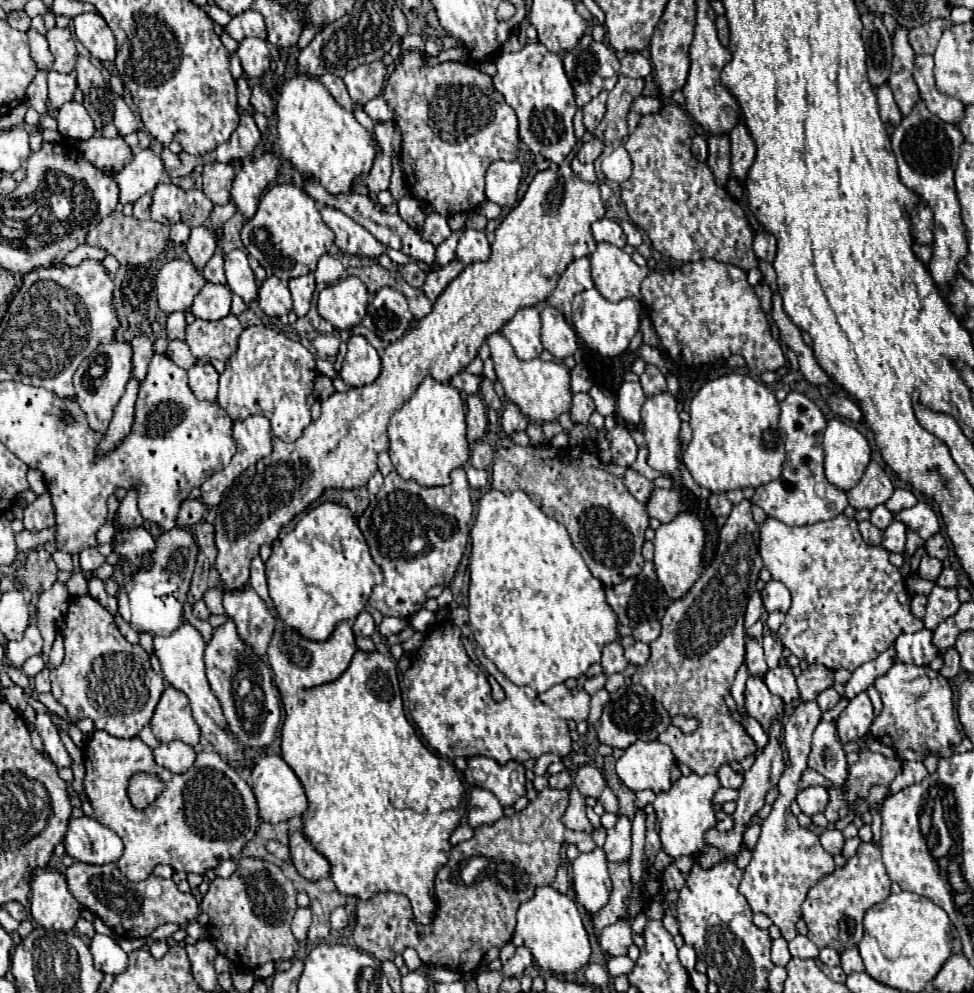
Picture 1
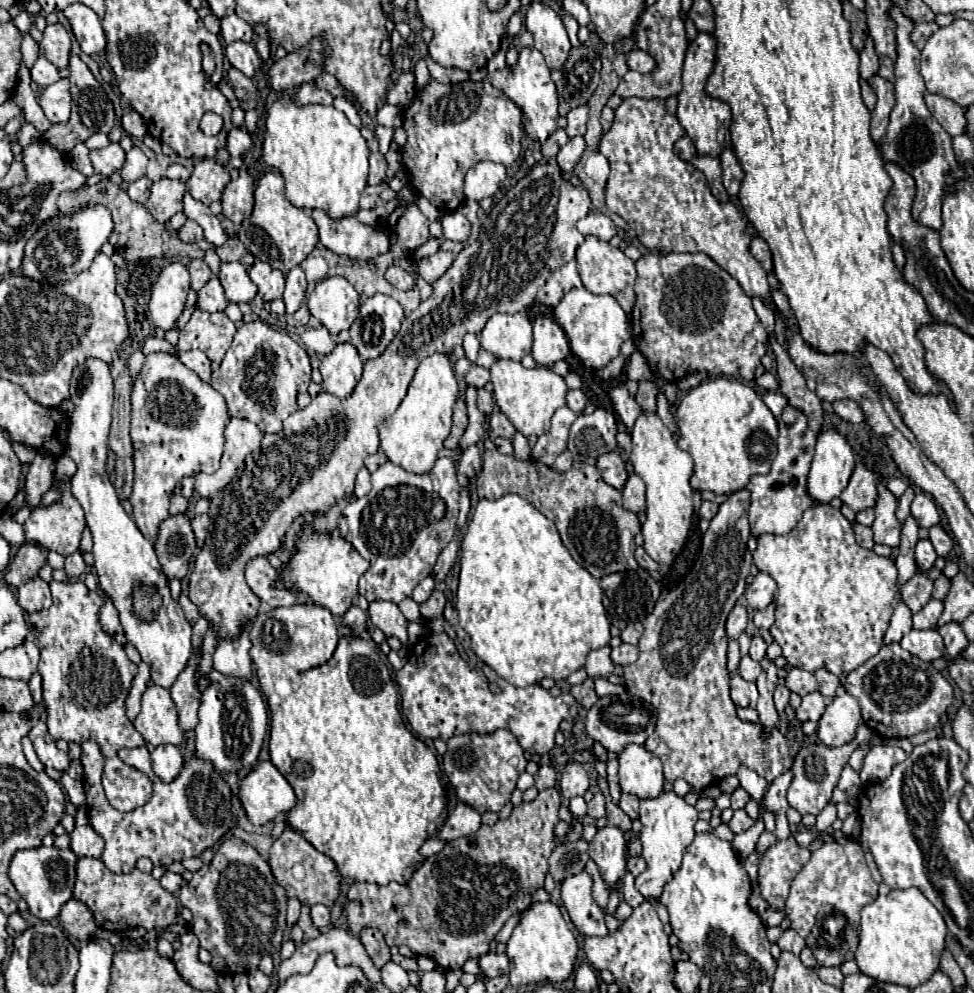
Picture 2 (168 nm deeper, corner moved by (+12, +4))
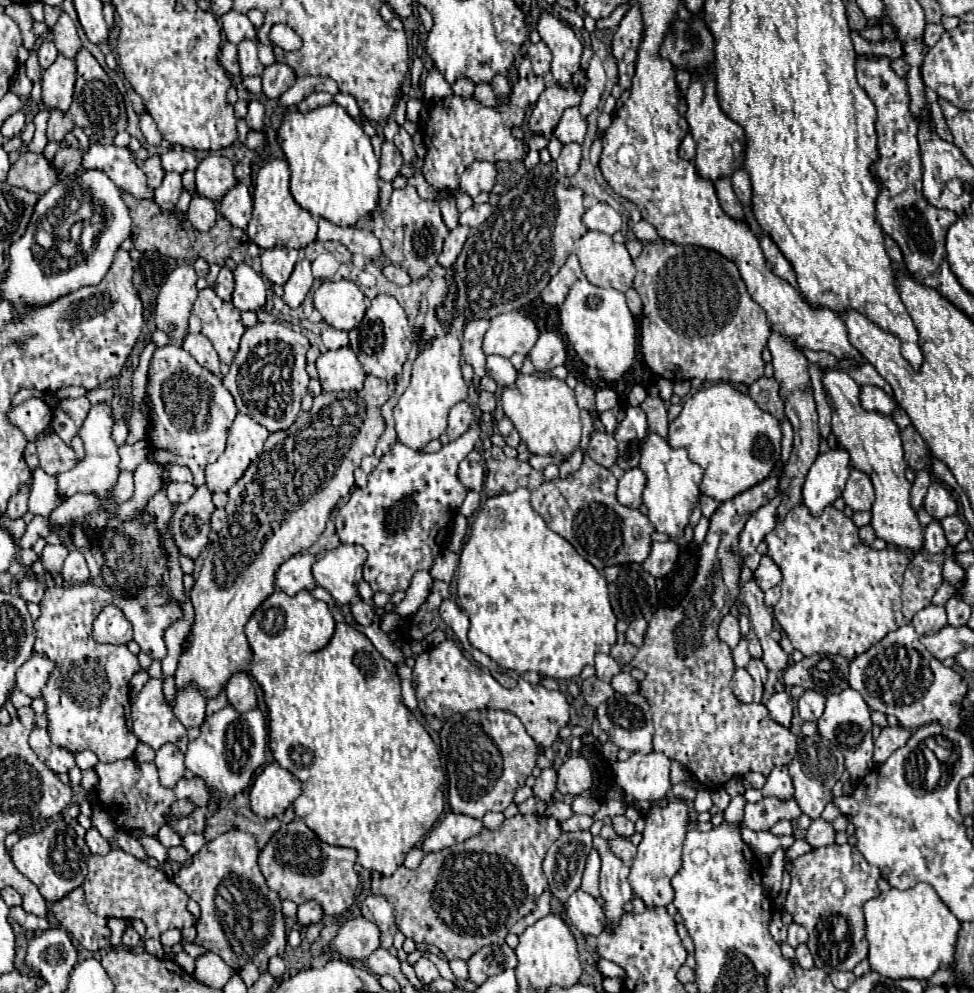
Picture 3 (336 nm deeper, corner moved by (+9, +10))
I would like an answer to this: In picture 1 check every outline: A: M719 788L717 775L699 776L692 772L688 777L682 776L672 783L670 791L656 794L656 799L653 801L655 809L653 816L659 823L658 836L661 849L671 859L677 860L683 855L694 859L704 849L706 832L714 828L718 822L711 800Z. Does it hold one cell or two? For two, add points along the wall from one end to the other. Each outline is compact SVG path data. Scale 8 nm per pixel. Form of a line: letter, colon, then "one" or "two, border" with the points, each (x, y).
A: one

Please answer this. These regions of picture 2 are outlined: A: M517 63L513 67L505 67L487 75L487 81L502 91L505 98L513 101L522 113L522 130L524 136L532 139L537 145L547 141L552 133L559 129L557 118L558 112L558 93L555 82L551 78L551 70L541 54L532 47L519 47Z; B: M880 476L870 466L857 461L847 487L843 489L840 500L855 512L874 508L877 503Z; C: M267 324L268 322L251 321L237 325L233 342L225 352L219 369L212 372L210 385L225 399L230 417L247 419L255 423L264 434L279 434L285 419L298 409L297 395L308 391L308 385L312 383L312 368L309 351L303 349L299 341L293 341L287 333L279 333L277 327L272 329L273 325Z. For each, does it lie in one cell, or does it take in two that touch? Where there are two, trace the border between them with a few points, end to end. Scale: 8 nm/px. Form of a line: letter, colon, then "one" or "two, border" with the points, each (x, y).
A: one
B: one
C: one

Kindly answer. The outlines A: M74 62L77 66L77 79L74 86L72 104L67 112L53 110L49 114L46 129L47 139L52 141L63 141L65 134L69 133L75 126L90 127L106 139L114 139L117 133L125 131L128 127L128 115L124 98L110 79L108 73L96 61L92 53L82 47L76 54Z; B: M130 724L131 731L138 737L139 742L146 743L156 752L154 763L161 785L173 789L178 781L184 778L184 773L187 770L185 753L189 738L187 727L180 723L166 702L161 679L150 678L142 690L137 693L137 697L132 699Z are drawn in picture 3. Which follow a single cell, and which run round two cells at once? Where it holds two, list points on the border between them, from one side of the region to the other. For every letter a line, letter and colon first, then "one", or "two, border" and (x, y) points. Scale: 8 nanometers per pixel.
A: one
B: two, border (155, 751), (162, 744), (173, 743), (184, 754)

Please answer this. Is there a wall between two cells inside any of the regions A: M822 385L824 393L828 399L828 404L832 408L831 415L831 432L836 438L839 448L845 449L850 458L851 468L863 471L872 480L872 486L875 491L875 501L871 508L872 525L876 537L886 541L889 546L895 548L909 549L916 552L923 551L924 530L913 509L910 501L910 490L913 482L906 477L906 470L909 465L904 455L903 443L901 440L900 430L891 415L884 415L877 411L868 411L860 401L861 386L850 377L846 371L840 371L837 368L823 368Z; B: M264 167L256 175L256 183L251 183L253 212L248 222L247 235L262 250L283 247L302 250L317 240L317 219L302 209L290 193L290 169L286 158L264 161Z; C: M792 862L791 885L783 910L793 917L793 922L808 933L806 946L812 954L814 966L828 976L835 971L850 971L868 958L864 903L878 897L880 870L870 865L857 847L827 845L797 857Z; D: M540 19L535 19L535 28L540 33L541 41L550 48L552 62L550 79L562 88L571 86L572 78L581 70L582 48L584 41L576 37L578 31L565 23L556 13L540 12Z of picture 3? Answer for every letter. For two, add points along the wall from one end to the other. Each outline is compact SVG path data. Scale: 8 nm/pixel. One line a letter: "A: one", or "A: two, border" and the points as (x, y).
A: one
B: one
C: one
D: one

